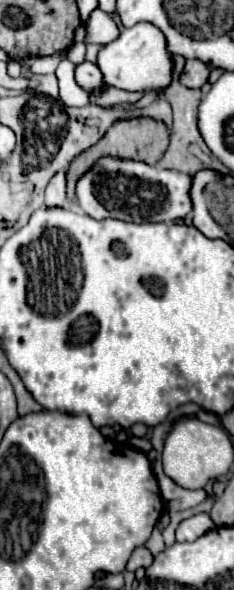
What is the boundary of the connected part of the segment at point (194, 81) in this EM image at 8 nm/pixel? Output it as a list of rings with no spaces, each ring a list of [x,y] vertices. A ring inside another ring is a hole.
[[[189,59],[185,63],[185,73],[181,77],[183,85],[187,87],[201,87],[209,79],[209,67],[199,59]]]

